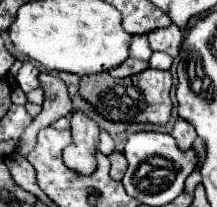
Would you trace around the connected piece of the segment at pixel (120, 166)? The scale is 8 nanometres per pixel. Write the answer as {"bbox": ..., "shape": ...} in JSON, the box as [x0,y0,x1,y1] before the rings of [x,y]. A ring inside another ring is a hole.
{"bbox":[109,152,127,180],"shape":[[[113,152],[113,154],[109,154],[109,160],[111,160],[111,178],[121,180],[123,174],[125,174],[125,170],[127,170],[125,156],[121,152]]]}

